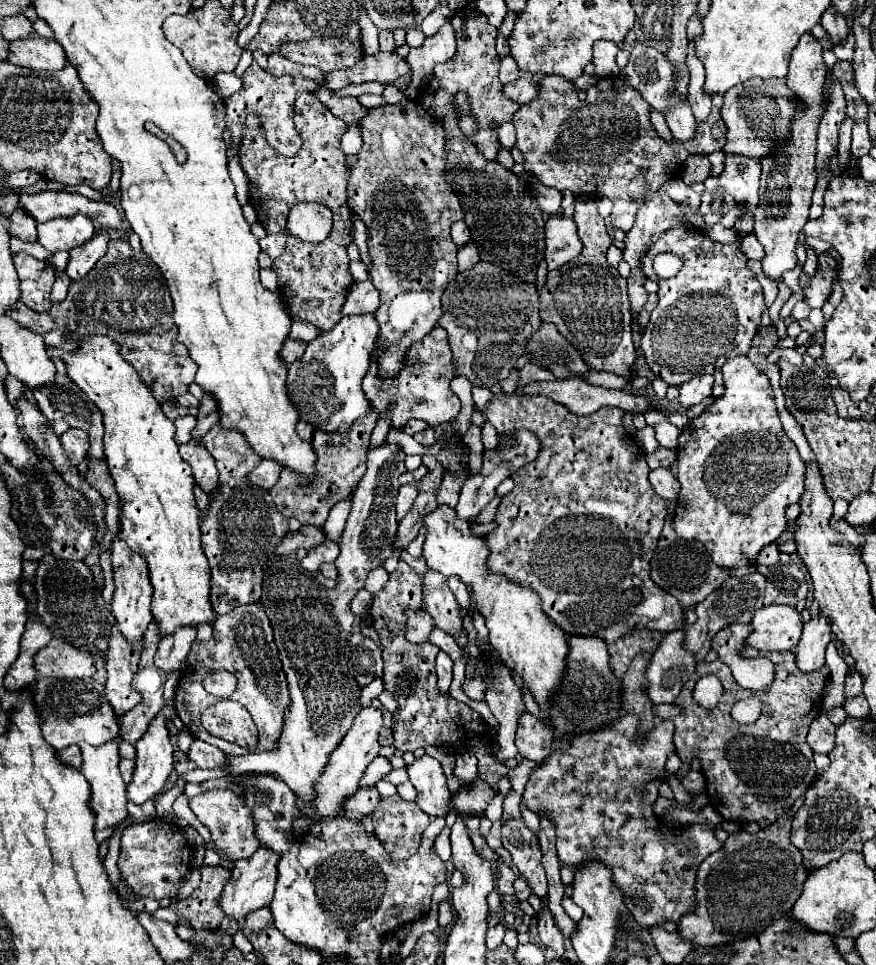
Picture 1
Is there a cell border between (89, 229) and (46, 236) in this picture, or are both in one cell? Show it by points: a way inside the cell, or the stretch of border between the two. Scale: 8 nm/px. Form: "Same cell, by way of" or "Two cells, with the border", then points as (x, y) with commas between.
Same cell, by way of (73, 226), (53, 227)

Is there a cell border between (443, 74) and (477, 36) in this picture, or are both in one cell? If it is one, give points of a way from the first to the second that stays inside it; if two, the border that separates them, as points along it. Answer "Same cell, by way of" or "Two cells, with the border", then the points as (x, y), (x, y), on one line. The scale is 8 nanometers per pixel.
Same cell, by way of (476, 67)

